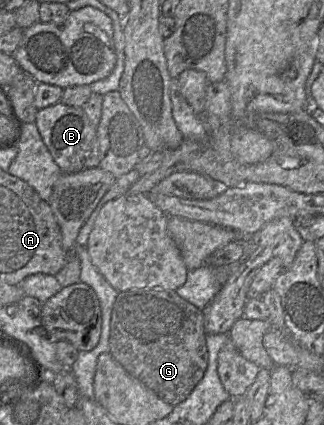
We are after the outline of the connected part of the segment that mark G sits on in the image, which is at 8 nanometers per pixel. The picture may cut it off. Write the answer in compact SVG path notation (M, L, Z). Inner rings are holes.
M129 289L118 293L111 312L109 353L135 377L171 406L182 402L202 379L208 363L203 313L174 290Z

